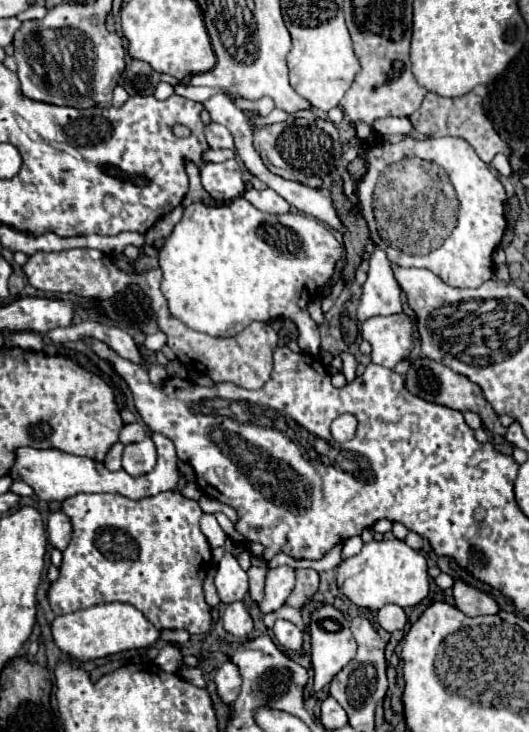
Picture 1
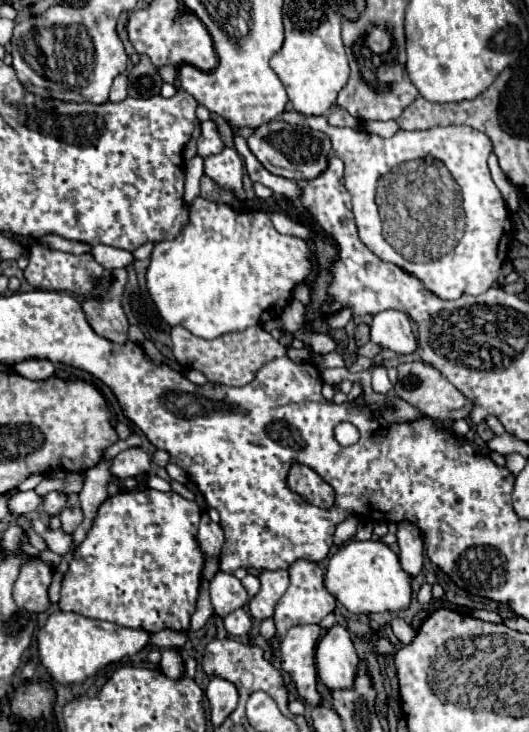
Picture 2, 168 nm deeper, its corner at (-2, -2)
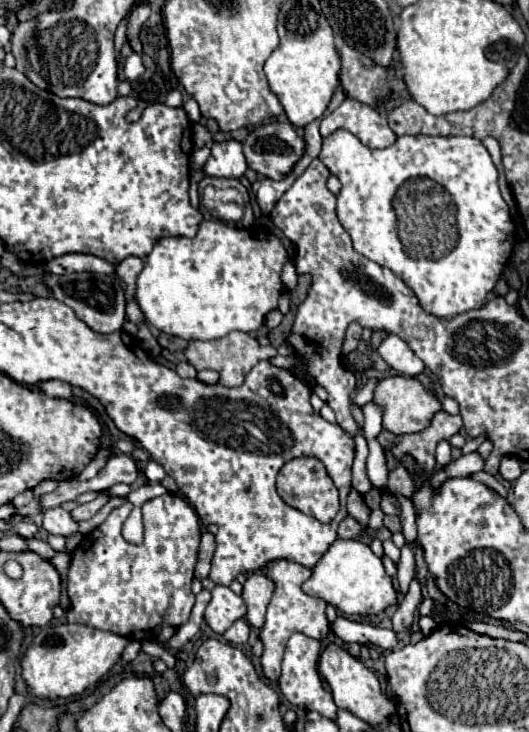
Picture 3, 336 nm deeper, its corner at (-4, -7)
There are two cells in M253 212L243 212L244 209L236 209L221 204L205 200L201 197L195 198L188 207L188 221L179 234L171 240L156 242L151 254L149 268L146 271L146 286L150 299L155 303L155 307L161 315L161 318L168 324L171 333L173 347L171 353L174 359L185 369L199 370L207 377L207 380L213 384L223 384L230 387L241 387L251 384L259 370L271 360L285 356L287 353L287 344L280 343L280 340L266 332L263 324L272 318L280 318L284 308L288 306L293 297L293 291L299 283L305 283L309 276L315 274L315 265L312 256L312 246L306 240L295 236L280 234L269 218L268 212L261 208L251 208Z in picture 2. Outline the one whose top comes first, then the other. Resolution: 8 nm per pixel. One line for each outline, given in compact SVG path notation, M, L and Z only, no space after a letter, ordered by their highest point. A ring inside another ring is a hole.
M201 197L195 198L188 207L188 221L179 234L171 240L156 242L151 254L149 268L146 271L146 286L150 299L155 303L155 307L161 318L169 327L181 326L189 330L195 336L211 340L232 332L243 332L250 326L263 325L272 318L280 318L284 308L288 306L293 297L293 291L299 283L305 283L309 276L315 274L315 265L312 256L312 246L306 240L295 236L280 234L269 218L268 212L261 208L251 208L253 212L243 212L244 209L236 209L221 204L205 200Z
M262 325L250 326L243 332L232 332L211 340L195 336L195 334L181 326L172 327L170 333L173 341L171 353L174 355L173 358L177 363L185 367L185 369L199 370L213 384L223 384L230 387L241 387L251 384L265 364L275 358L285 356L287 353L287 344L282 344L280 340L273 338L269 332L265 331Z

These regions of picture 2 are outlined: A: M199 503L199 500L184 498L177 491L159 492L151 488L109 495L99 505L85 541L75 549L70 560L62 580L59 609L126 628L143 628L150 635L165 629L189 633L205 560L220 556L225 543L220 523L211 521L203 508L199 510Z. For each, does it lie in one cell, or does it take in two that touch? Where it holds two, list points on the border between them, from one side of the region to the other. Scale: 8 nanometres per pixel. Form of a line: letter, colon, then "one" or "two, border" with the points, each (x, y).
A: two, border (203, 510), (199, 518), (196, 538), (200, 545), (200, 550), (206, 558)

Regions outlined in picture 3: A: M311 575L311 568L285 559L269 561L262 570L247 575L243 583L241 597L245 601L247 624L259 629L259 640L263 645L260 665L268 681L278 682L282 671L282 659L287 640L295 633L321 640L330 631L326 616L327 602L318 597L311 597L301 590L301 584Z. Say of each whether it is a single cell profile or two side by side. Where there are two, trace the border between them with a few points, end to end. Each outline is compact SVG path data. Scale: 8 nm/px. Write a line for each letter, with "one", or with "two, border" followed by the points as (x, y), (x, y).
A: two, border (262, 570), (274, 585), (274, 588), (272, 596), (266, 605), (264, 620), (259, 630)

